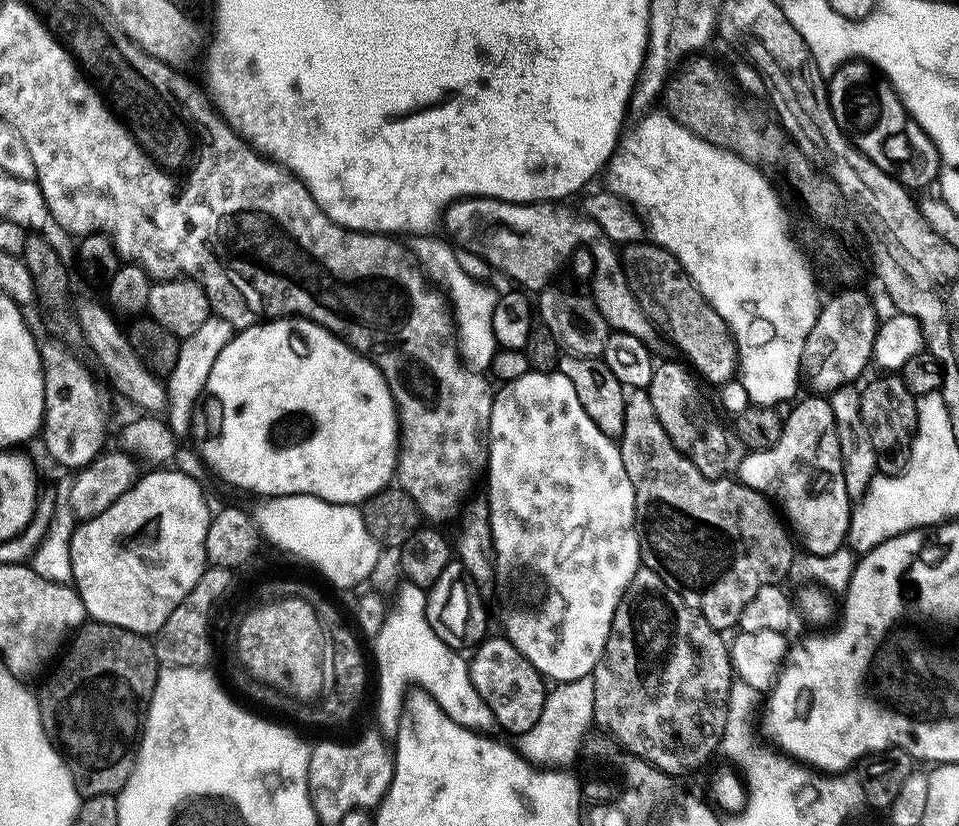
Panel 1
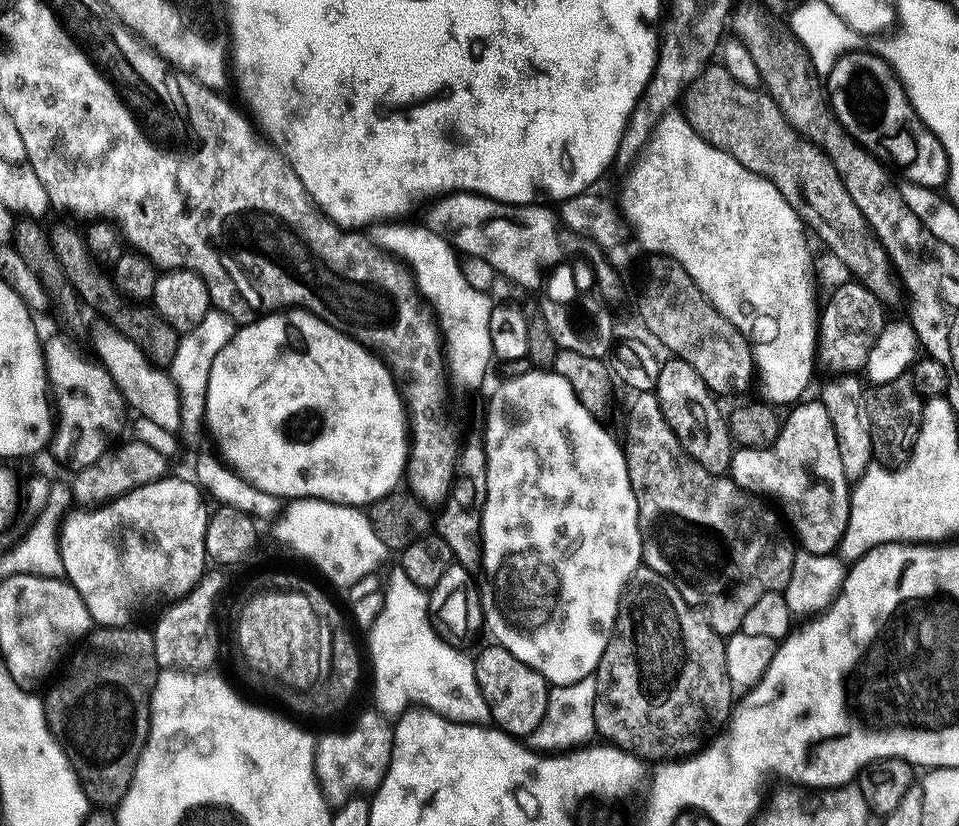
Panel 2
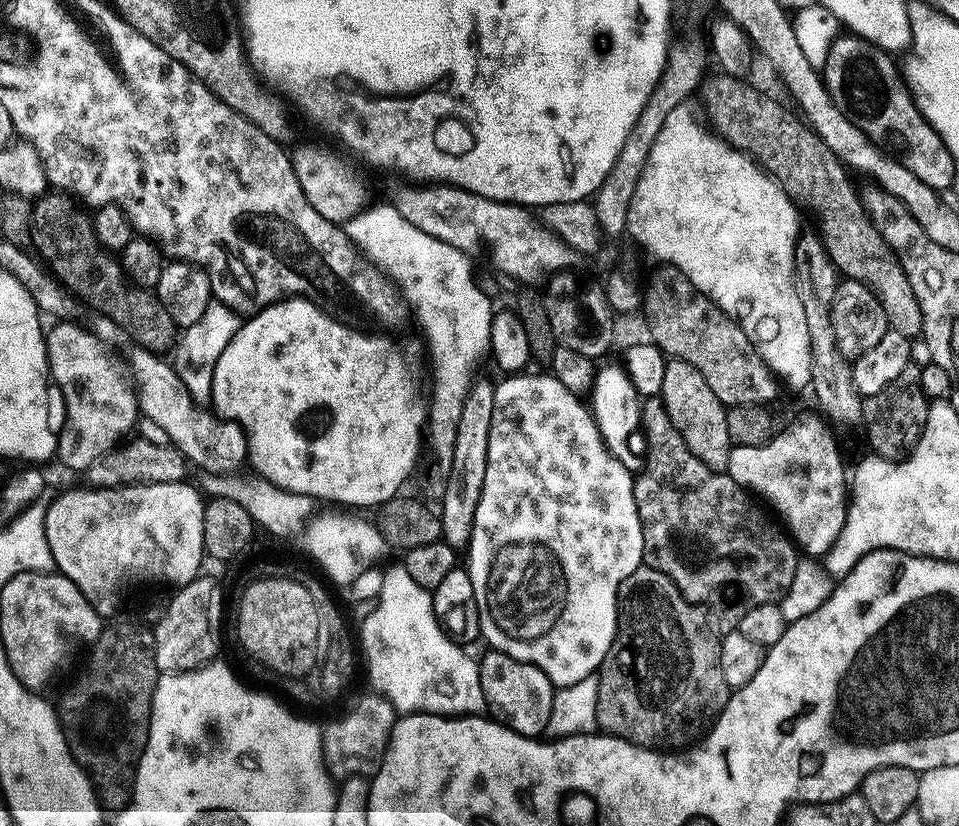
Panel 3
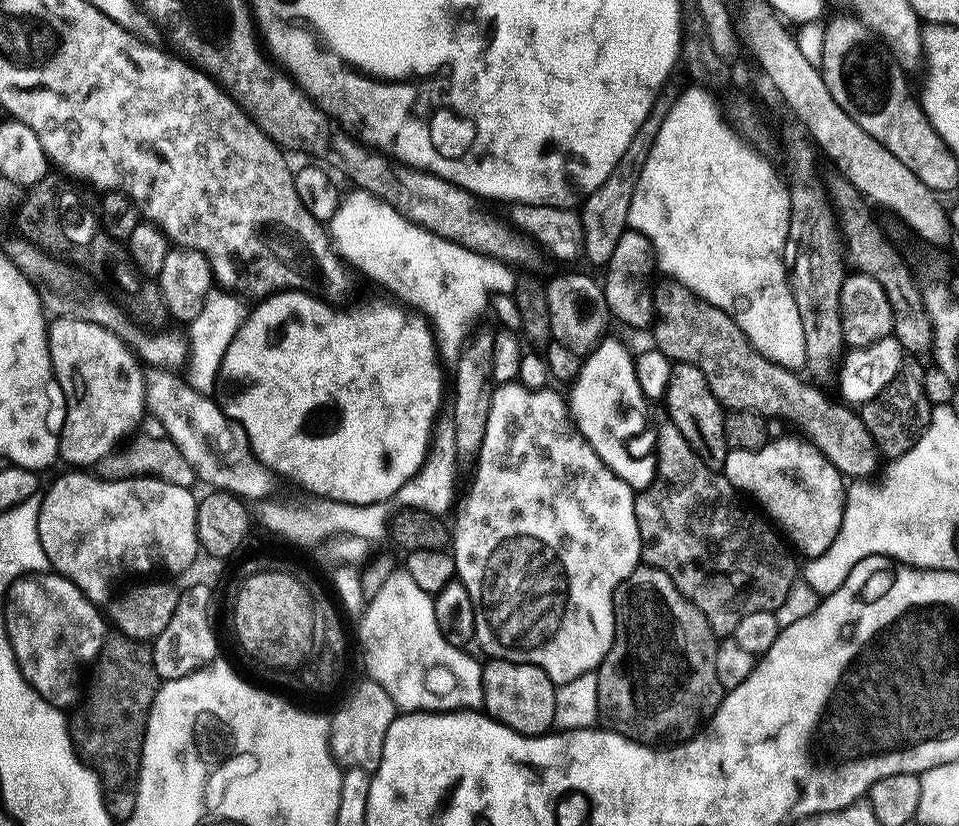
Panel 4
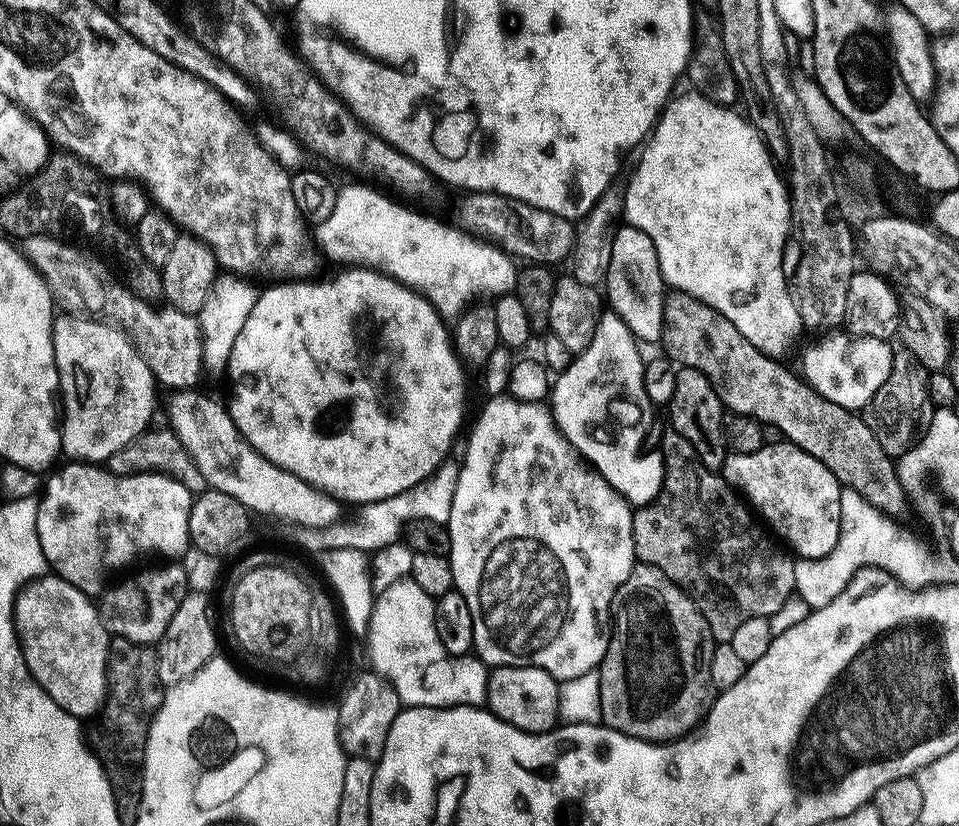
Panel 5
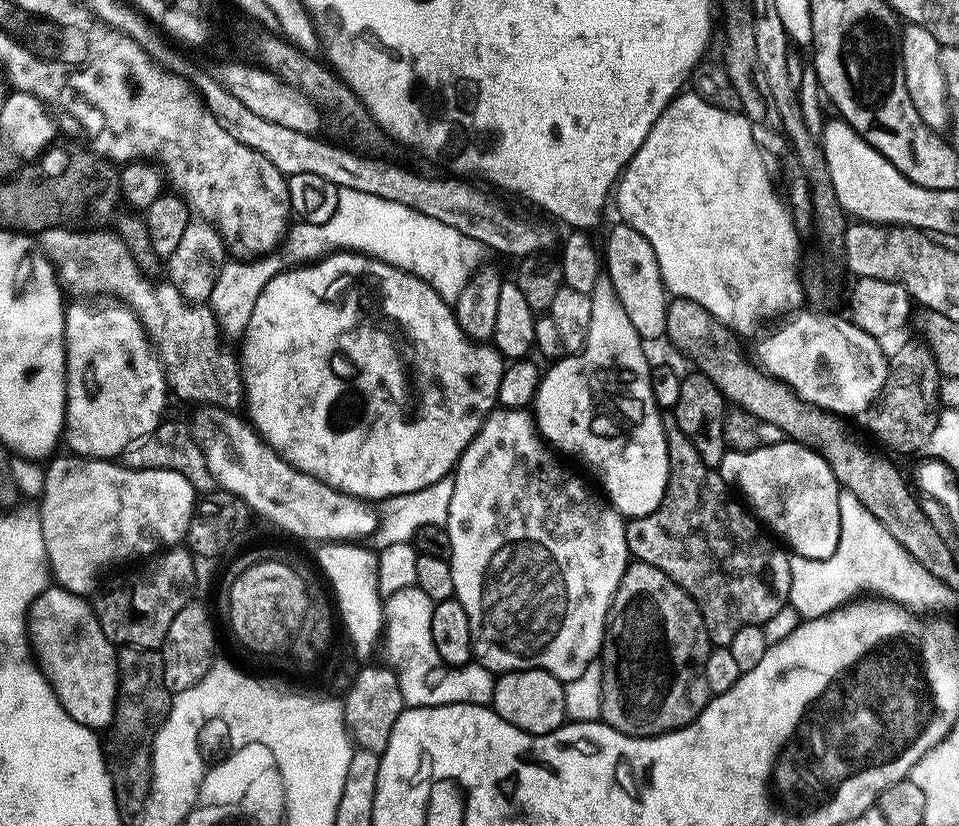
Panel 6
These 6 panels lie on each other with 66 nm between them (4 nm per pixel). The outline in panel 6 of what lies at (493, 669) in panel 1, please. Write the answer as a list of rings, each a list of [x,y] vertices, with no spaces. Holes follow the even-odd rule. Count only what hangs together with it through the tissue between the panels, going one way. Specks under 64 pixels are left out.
[[[519,668],[517,672],[501,672],[492,686],[492,711],[510,726],[530,733],[531,736],[550,734],[565,723],[566,698],[564,684],[557,676],[541,668]]]

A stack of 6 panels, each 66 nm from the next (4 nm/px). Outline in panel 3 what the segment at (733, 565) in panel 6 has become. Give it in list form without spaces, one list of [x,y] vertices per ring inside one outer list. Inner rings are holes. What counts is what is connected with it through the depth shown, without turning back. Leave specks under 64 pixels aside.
[[[650,396],[643,401],[639,427],[642,432],[644,430],[648,453],[644,456],[644,469],[640,476],[638,472],[632,489],[642,526],[643,563],[666,574],[666,578],[670,578],[670,582],[690,603],[703,608],[717,633],[737,631],[742,618],[746,618],[754,606],[770,604],[784,596],[794,581],[797,545],[775,519],[772,521],[755,504],[757,501],[742,485],[725,473],[710,470],[698,462],[694,454],[690,454],[686,442],[682,442],[682,434],[674,430],[674,422],[670,422],[670,414],[666,414],[666,406],[659,396]]]

